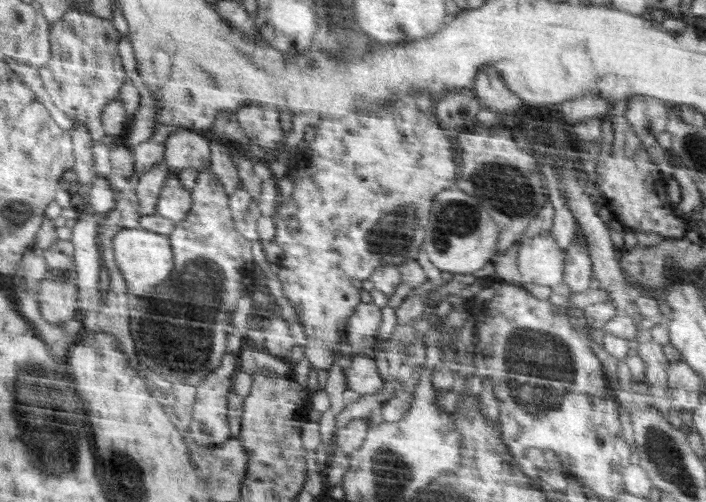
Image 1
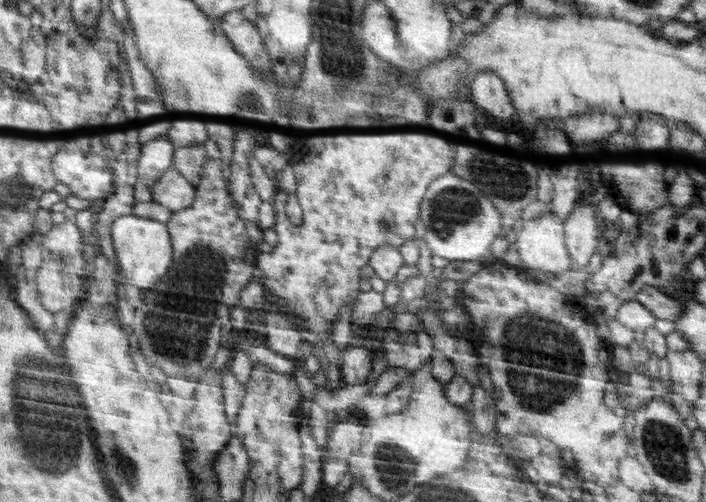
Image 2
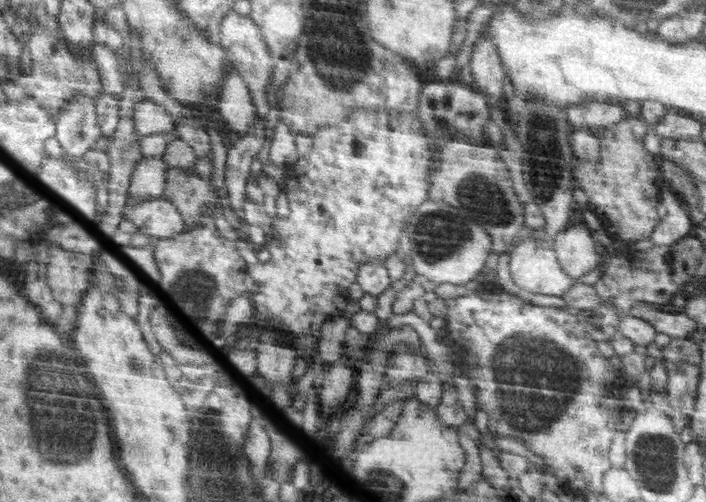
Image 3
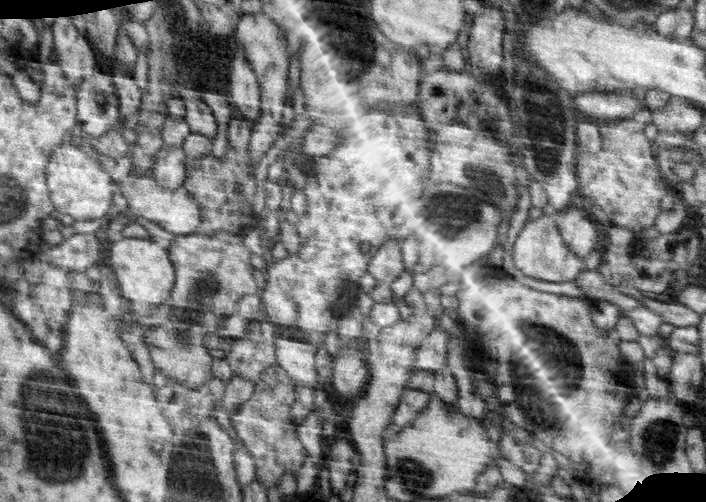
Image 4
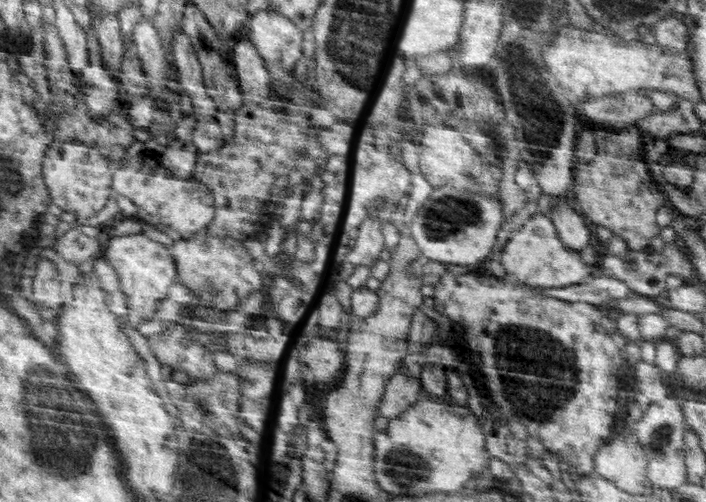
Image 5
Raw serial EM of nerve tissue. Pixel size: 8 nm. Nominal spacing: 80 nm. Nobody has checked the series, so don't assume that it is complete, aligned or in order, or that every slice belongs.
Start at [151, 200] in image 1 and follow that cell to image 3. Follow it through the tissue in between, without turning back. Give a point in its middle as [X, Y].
[148, 182]

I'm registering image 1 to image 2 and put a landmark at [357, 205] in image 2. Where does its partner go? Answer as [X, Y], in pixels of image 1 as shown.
[357, 216]

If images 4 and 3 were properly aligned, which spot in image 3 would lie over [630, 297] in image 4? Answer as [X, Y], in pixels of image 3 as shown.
[631, 308]

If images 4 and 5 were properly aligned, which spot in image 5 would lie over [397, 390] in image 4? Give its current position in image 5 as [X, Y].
[379, 381]

